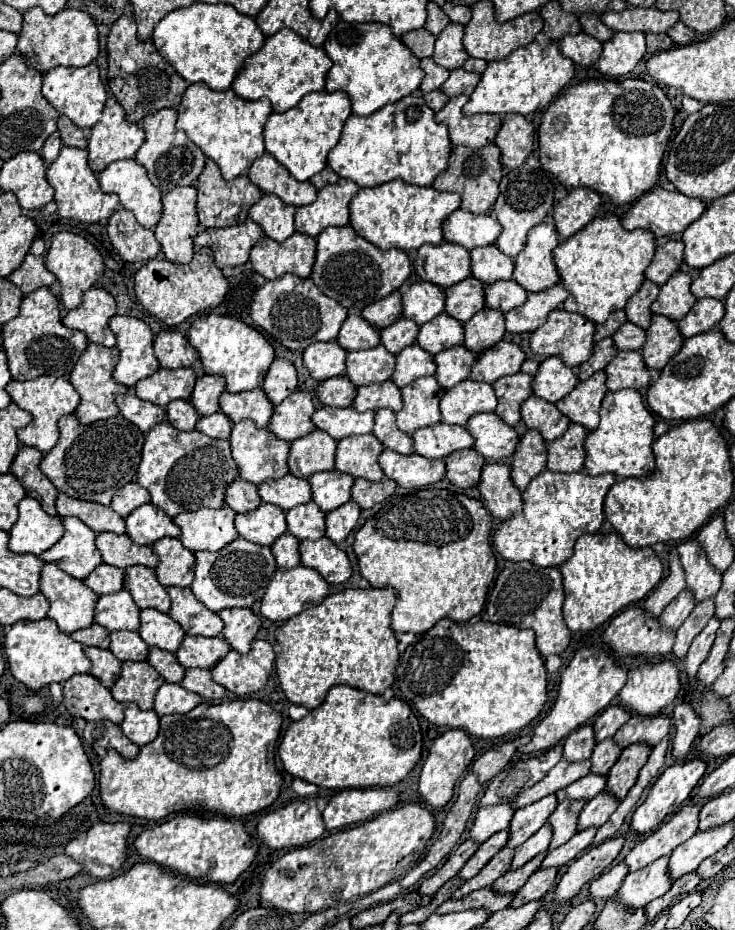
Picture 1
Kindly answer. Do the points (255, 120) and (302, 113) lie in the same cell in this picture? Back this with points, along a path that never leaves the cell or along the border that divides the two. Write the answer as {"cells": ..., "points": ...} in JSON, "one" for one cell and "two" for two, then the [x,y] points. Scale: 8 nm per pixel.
{"cells":"two","points":[[266,153],[263,138],[263,128],[267,123],[267,118],[269,118],[269,116],[274,111]]}

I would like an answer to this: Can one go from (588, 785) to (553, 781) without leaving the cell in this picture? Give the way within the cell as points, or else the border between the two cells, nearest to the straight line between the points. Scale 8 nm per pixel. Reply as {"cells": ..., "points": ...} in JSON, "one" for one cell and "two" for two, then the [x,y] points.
{"cells":"two","points":[[556,794],[559,790],[566,788],[567,786],[569,786],[569,784],[573,784],[575,780],[580,780],[583,776],[586,776],[591,771]]}

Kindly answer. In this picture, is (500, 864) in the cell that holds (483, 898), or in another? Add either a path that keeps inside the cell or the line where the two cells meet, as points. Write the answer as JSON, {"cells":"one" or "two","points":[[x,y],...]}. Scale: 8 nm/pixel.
{"cells":"two","points":[[452,899],[464,898],[465,896],[468,896],[471,892],[474,892],[475,890],[480,890],[481,888],[492,886]]}

